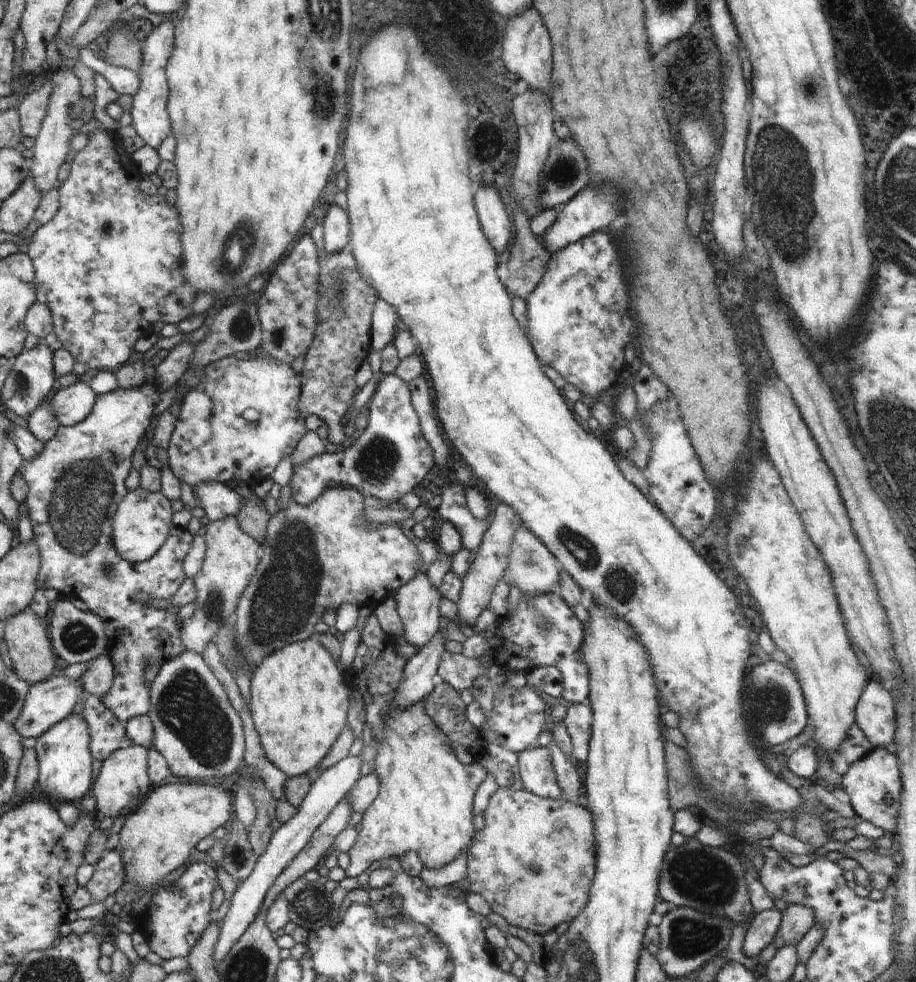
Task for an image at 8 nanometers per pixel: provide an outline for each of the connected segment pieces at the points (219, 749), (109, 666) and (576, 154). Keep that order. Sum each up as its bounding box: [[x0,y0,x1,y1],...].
[[150,649,244,780],[80,655,114,697],[537,138,590,212]]

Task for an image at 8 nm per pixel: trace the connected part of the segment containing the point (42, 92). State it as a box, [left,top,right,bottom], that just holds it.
[17,81,51,138]

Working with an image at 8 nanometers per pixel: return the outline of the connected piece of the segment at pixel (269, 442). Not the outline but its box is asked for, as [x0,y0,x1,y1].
[167,356,307,488]

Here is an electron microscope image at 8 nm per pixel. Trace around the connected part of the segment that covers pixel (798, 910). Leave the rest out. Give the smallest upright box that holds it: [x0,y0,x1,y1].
[773,905,815,949]

